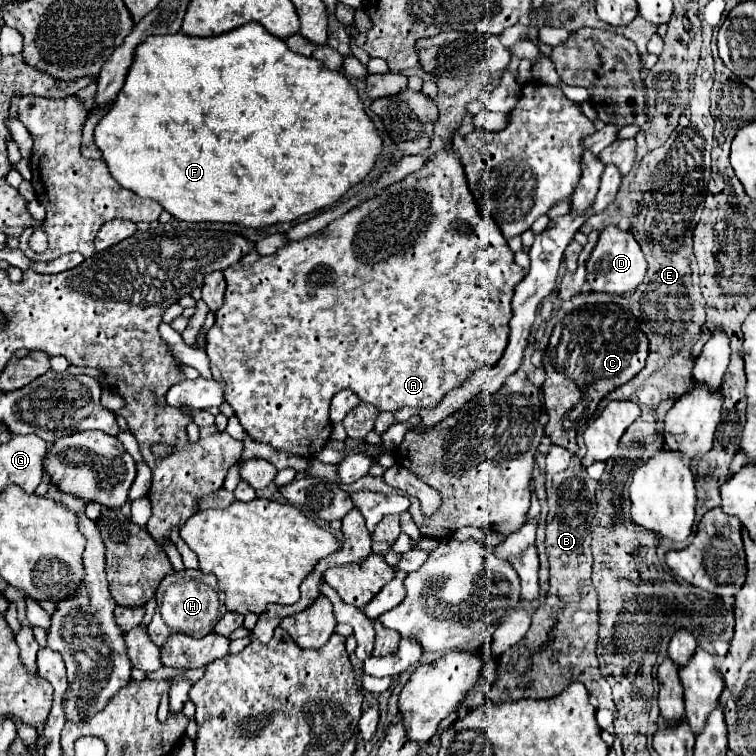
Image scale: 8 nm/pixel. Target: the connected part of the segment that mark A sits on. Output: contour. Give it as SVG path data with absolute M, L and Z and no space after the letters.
M446 147L436 157L428 159L428 163L420 171L410 173L402 181L386 187L382 195L364 201L360 207L332 221L320 233L288 243L282 249L278 249L274 255L260 257L252 265L244 265L244 263L230 265L224 271L224 277L228 283L226 297L222 307L216 311L216 323L206 337L208 341L206 353L210 357L212 377L226 385L224 399L232 405L240 425L250 435L250 439L272 445L278 451L290 451L300 457L308 457L308 455L312 457L330 439L328 409L330 409L330 399L338 391L352 389L360 397L360 401L372 403L378 411L394 413L402 407L434 407L450 389L460 385L464 377L468 377L470 373L474 373L484 365L494 365L502 357L508 345L508 333L510 333L508 321L512 317L512 309L510 309L512 289L516 283L520 283L520 279L524 279L524 269L516 265L514 253L510 251L496 221L480 215L480 209L468 189L460 159L456 157L452 147Z

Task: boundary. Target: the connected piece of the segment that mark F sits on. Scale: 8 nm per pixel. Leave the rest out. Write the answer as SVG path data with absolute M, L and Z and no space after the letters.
M246 23L230 33L204 39L188 37L184 33L148 37L148 41L136 49L136 61L132 63L126 83L118 93L112 109L96 125L94 141L102 151L102 159L106 161L108 171L124 189L130 189L140 197L156 199L174 219L188 223L236 223L250 229L288 223L316 209L338 203L354 185L362 183L370 175L382 153L382 137L378 135L372 119L366 115L364 103L358 97L354 85L350 85L350 81L340 71L330 71L320 61L290 51L282 39L272 37L260 23Z

